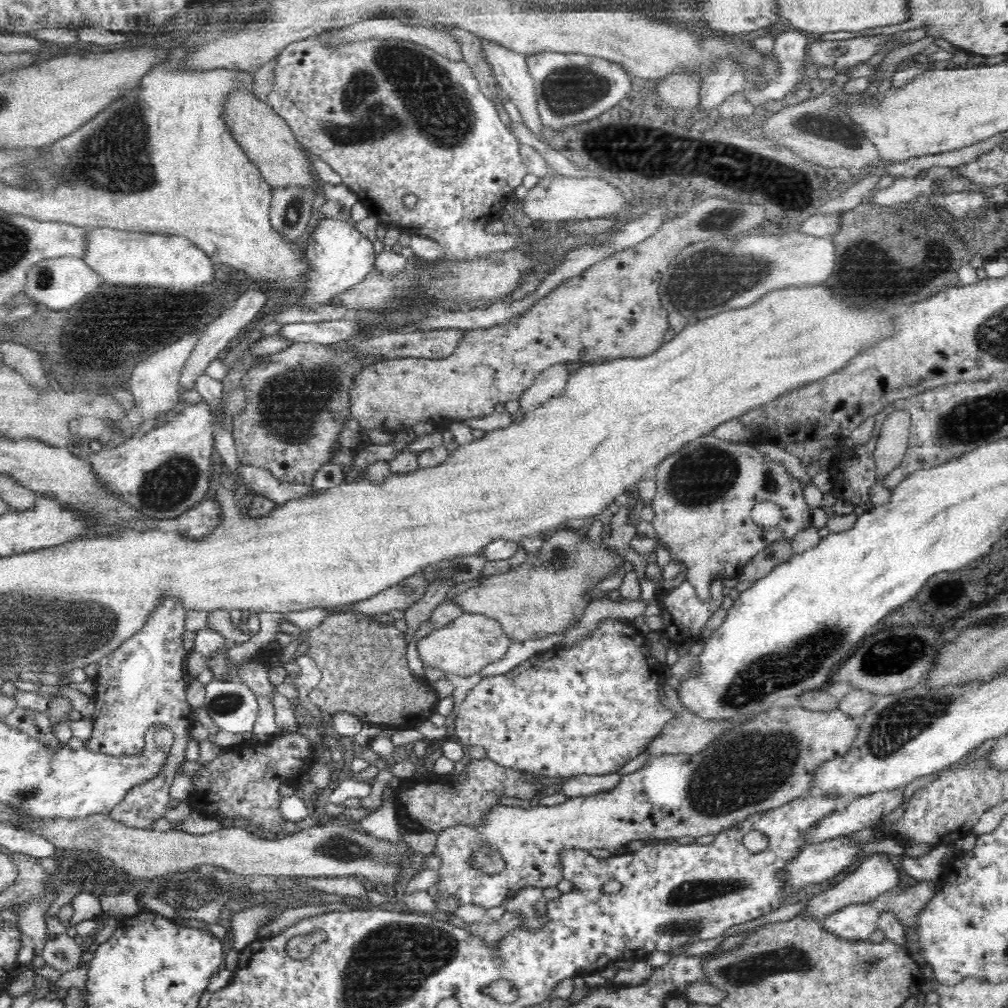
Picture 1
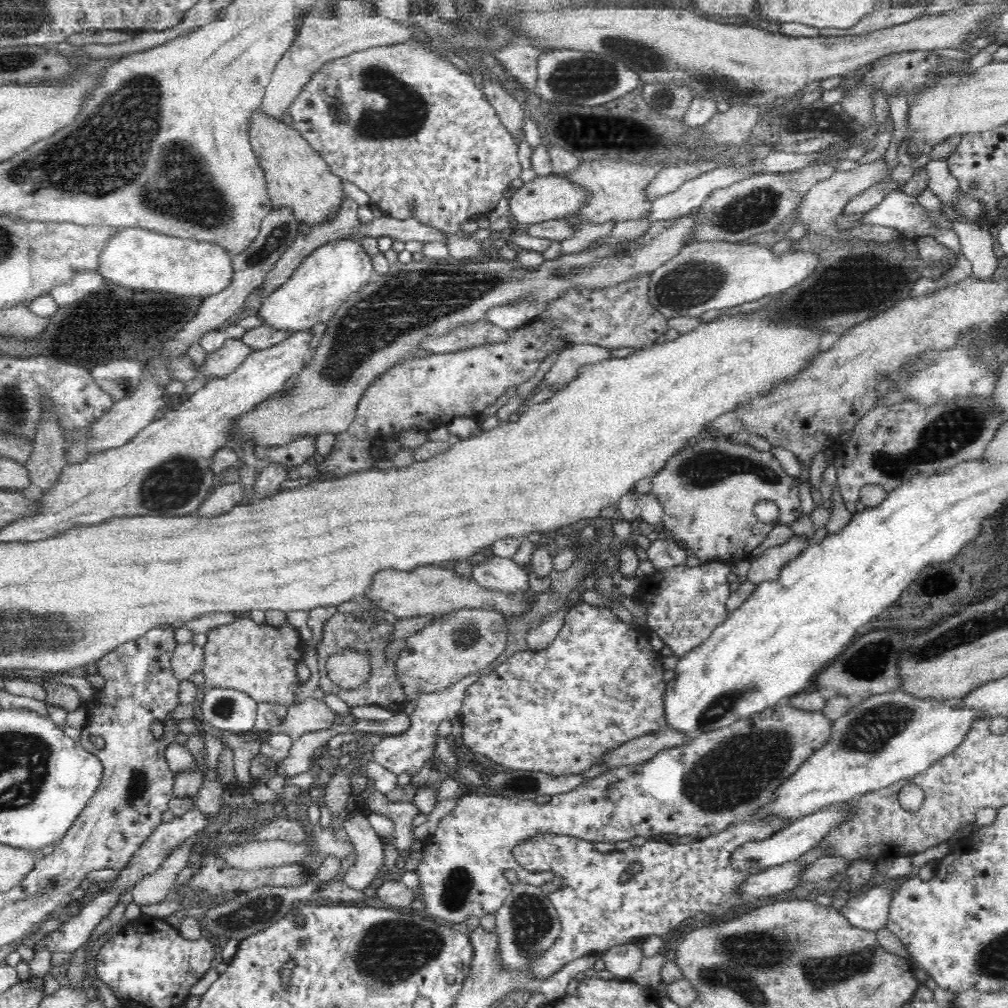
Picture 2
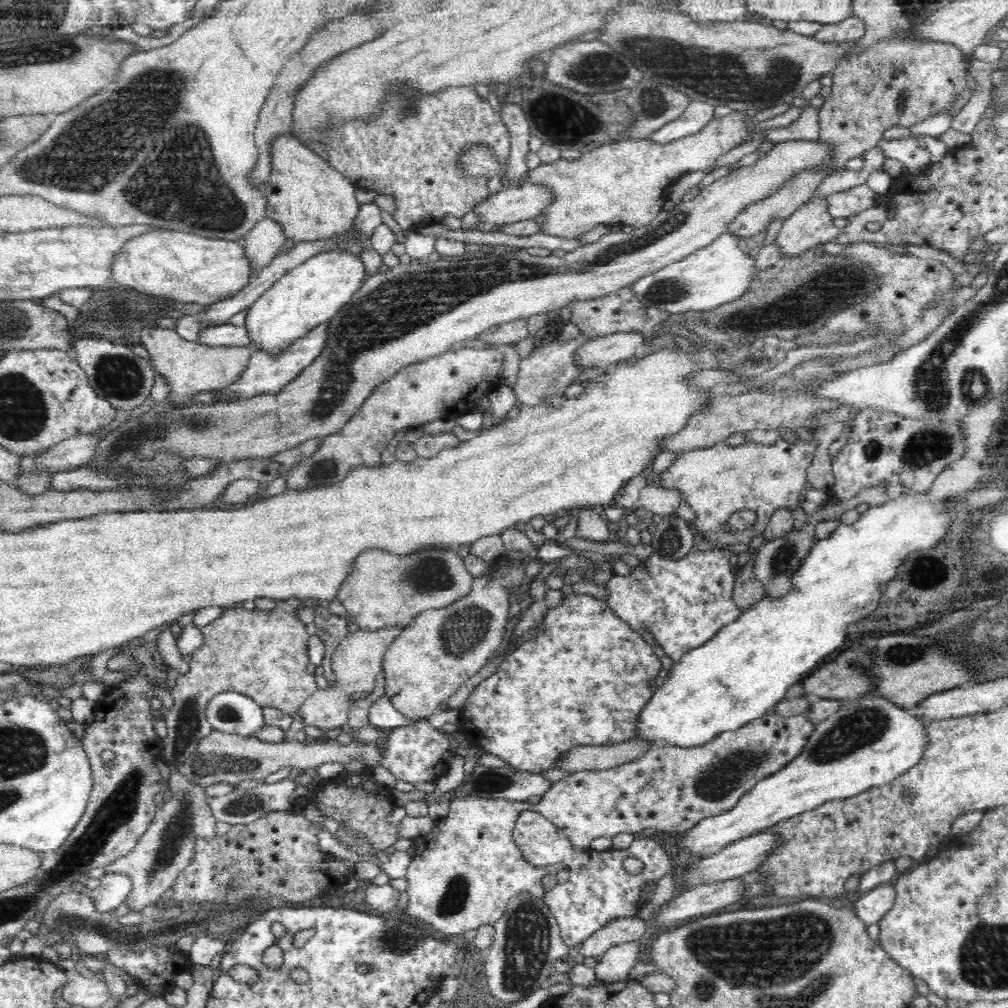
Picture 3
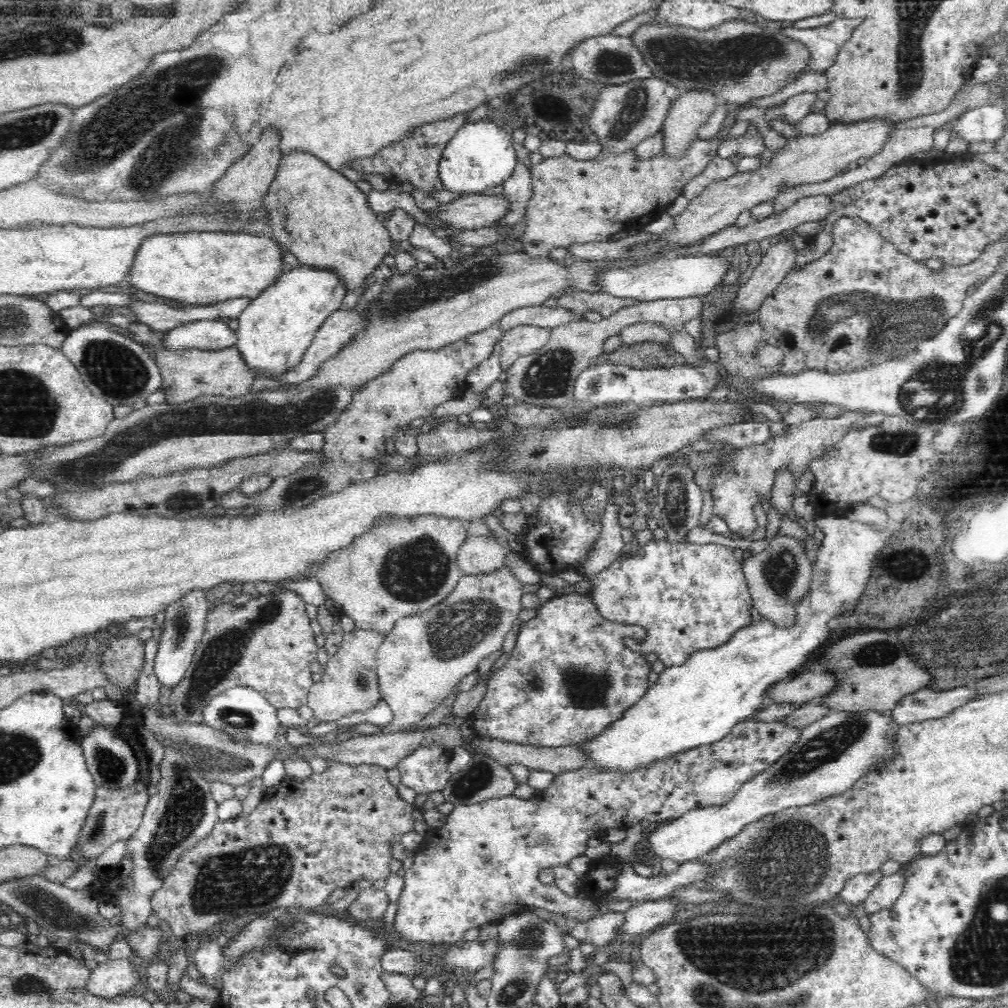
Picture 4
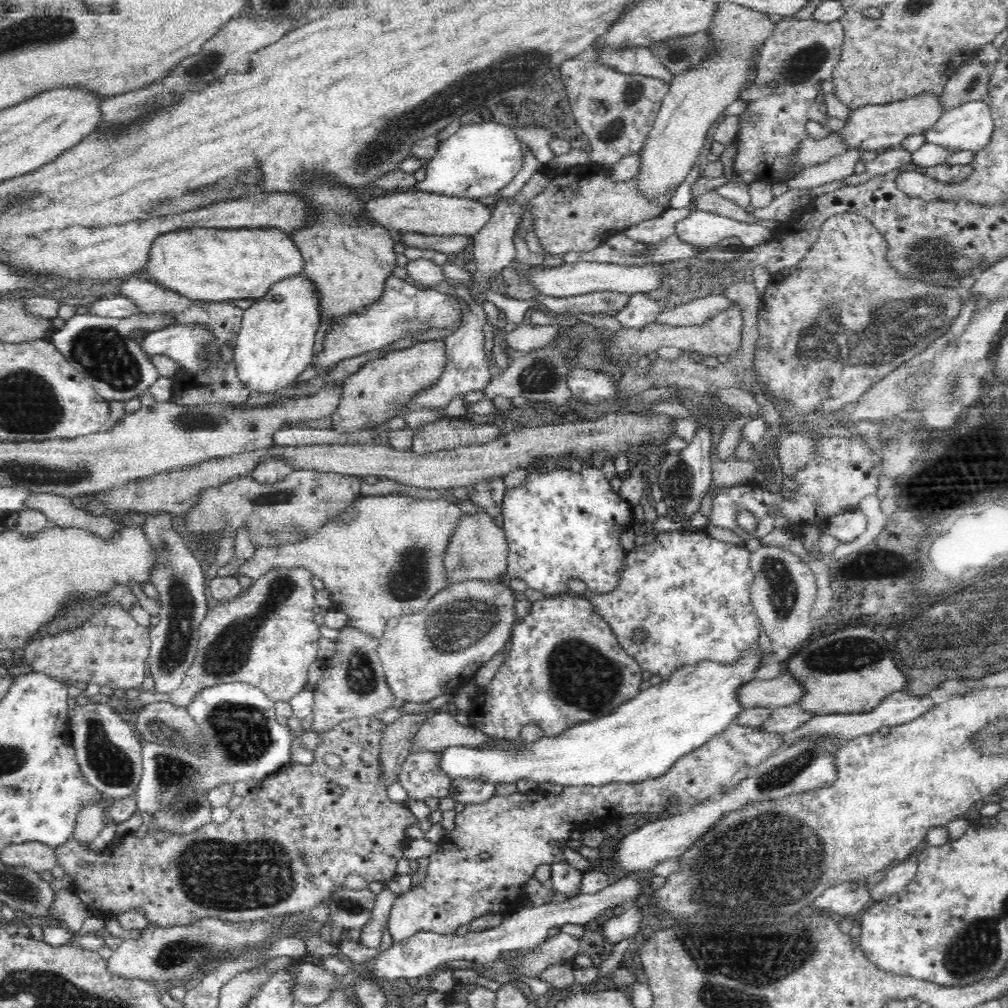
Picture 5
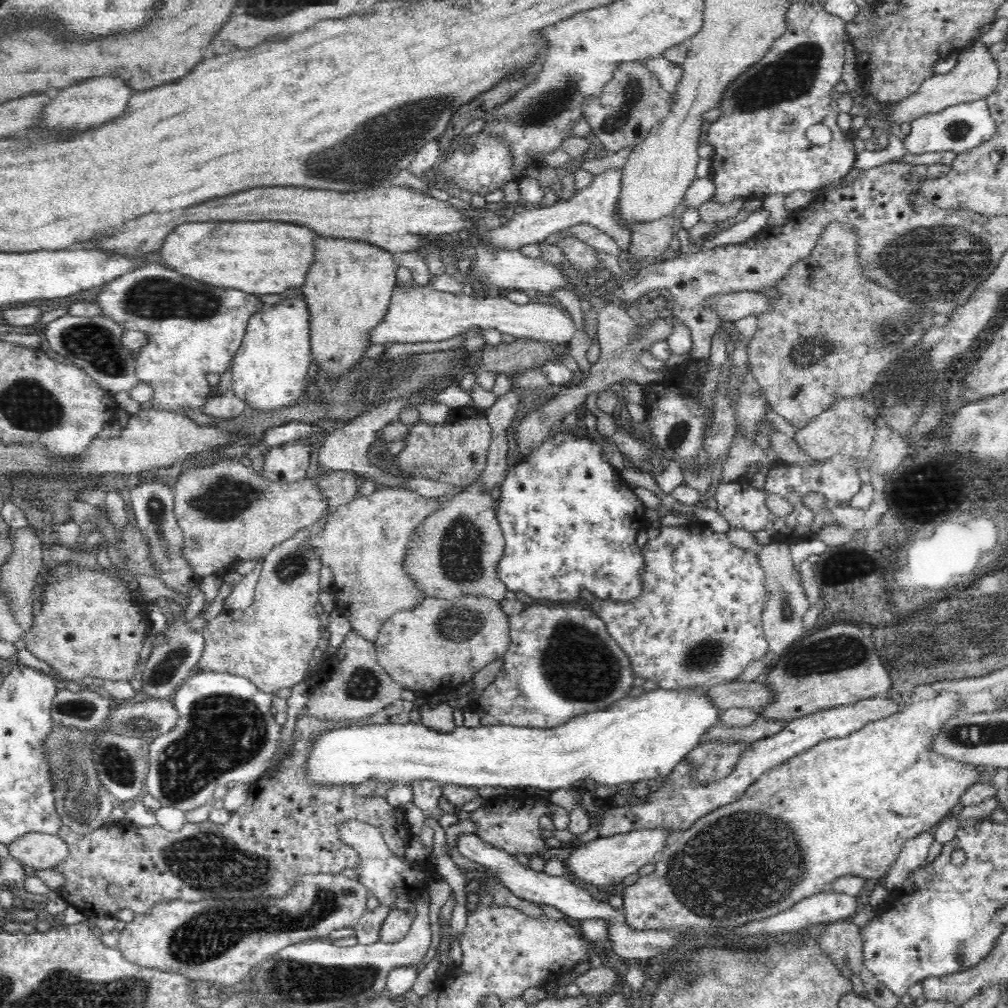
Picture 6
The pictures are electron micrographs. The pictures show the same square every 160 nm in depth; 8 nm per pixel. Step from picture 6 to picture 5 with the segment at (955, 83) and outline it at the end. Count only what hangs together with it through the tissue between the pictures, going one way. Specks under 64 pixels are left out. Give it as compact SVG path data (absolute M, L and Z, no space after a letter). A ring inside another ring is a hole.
M922 94L918 98L910 98L896 103L888 103L880 106L862 106L857 108L848 124L844 124L842 136L852 148L862 150L878 150L878 148L892 148L900 145L908 135L918 134L927 128L934 126L944 114L942 99L935 98L932 94Z

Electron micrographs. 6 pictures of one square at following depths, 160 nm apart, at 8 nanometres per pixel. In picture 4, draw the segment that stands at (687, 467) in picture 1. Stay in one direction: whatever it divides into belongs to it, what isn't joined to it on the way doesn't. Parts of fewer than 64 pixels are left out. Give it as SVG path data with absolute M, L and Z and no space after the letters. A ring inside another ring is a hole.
M846 409L840 416L836 418L824 418L815 417L805 422L800 422L793 424L788 428L788 432L780 434L780 436L772 436L768 439L768 442L763 442L762 444L752 444L748 447L740 448L732 458L730 458L730 464L726 466L732 466L730 472L722 472L718 476L714 476L712 480L712 496L714 496L714 514L718 514L718 518L725 521L727 527L730 528L736 535L740 538L746 538L753 534L756 526L756 519L754 517L753 508L757 505L761 505L763 501L768 501L771 498L772 484L775 484L775 478L782 470L789 470L791 476L794 480L803 474L803 472L814 462L818 460L829 447L833 447L840 442L851 430L852 426L858 422L858 419L864 418L868 415L868 411L850 411Z

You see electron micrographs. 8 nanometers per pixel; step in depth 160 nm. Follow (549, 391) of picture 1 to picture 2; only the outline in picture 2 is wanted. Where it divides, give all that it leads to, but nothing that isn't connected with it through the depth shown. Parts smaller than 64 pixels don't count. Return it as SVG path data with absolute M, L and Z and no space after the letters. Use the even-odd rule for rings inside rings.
M575 344L566 347L558 360L550 367L540 382L540 387L554 384L558 388L567 385L578 375L579 368L586 364L594 364L612 358L612 349L590 346L590 344Z

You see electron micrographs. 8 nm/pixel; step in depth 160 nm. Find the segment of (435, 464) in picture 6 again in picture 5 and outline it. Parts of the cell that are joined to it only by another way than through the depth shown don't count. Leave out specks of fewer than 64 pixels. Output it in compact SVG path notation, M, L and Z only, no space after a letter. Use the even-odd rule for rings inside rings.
M466 416L441 417L415 429L413 446L416 454L436 452L494 440L500 429L494 423L473 424Z

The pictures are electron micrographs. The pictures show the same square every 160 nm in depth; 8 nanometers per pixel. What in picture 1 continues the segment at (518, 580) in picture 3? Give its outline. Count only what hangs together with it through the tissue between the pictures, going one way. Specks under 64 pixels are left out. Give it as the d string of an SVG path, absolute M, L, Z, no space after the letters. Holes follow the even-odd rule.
M466 611L459 617L448 626L435 629L417 642L417 650L423 666L445 672L445 675L456 674L456 676L466 677L504 658L512 641L503 632L500 623L487 616Z

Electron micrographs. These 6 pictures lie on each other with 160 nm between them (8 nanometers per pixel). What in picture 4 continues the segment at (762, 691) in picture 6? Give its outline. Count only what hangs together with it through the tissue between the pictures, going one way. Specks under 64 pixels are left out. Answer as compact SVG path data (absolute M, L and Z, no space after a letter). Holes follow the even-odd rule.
M804 672L792 680L780 682L768 690L768 702L788 702L796 705L819 700L837 687L837 678L831 672L816 674Z

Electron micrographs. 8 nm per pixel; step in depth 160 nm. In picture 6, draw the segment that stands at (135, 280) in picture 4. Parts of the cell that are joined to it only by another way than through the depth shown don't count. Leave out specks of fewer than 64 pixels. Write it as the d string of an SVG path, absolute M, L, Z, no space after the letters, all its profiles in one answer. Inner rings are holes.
M208 222L184 223L166 236L160 249L166 267L177 274L195 280L196 283L216 289L236 290L248 295L286 293L287 290L301 288L305 284L306 274L310 270L313 258L313 241L320 237L308 227L294 223L278 222Z

